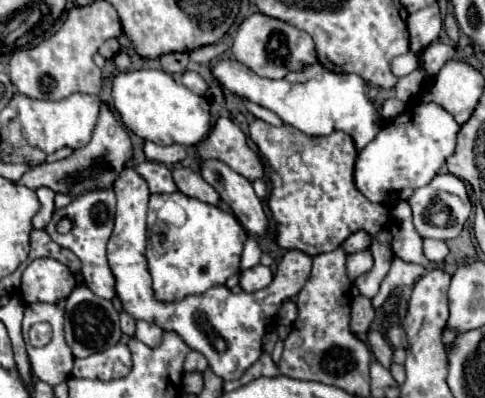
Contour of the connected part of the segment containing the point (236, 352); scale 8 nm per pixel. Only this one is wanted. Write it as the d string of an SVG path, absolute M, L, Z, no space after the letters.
M124 168L118 176L118 180L114 182L114 192L116 192L116 198L118 198L118 212L116 212L116 224L114 224L114 232L110 236L110 242L108 242L108 262L110 262L110 268L112 268L112 274L116 276L116 294L118 298L122 300L122 306L128 314L136 316L136 320L146 320L146 322L154 322L158 324L162 330L166 332L176 332L188 348L192 350L198 350L206 356L212 372L216 376L220 376L224 382L230 382L230 380L238 380L262 354L262 338L266 334L266 326L270 322L270 316L276 316L280 306L288 300L288 298L294 298L300 288L306 284L308 280L308 272L312 268L312 256L304 254L304 252L286 252L286 256L282 258L282 262L278 264L278 272L272 280L272 284L268 288L262 288L262 290L256 290L256 292L240 292L240 294L234 294L230 292L226 286L216 286L216 288L210 288L208 292L200 294L200 296L186 296L184 300L180 302L170 302L170 304L164 304L164 302L158 302L154 296L152 296L152 280L148 276L148 266L146 266L146 252L147 245L147 209L148 209L148 184L146 180L136 174L132 168Z

